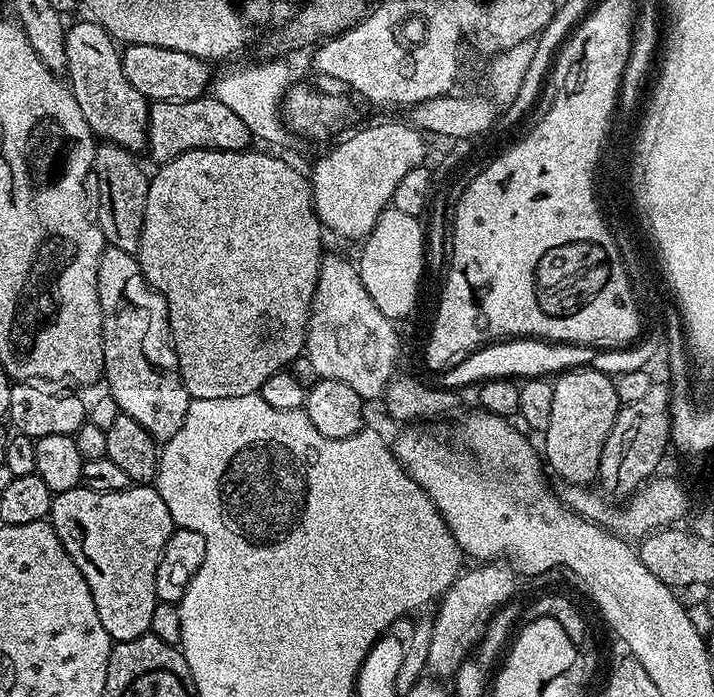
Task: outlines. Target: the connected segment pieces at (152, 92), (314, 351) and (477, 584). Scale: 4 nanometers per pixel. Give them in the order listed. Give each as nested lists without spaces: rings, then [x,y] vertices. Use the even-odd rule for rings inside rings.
[[[128,44],[122,52],[122,70],[130,81],[130,86],[138,90],[150,102],[158,100],[193,100],[205,95],[213,83],[214,75],[210,69],[209,61],[199,60],[197,56],[182,54],[182,50],[170,50],[162,46],[150,46],[149,44]]]
[[[325,255],[312,295],[312,313],[308,315],[306,355],[318,370],[320,379],[346,382],[366,402],[379,401],[384,387],[397,375],[396,359],[400,356],[397,325],[374,306],[374,298],[362,286],[360,269],[344,256]]]
[[[484,562],[472,567],[476,568],[470,569],[469,572],[468,569],[461,571],[435,605],[437,616],[431,617],[432,633],[427,667],[433,677],[445,678],[444,676],[451,677],[455,674],[460,663],[475,645],[489,617],[515,597],[512,595],[516,592],[517,573],[507,563]]]

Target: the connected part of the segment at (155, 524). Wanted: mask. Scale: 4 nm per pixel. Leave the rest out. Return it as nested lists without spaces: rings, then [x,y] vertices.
[[[81,486],[57,492],[52,498],[50,523],[74,566],[82,570],[106,634],[113,642],[145,635],[158,602],[154,590],[158,558],[174,530],[170,510],[166,510],[166,502],[155,487],[99,492]]]

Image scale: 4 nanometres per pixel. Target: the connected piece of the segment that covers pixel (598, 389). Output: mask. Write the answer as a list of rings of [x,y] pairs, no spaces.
[[[582,367],[565,370],[555,377],[549,428],[542,433],[542,456],[572,486],[588,486],[599,477],[602,450],[622,407],[608,372]]]

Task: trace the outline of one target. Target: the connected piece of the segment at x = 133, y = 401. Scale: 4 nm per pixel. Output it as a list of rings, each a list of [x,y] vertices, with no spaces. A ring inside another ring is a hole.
[[[108,246],[98,262],[98,298],[104,315],[102,376],[108,379],[107,395],[118,402],[123,415],[134,418],[157,442],[174,438],[186,418],[190,397],[180,377],[164,295],[142,274],[133,253]]]

